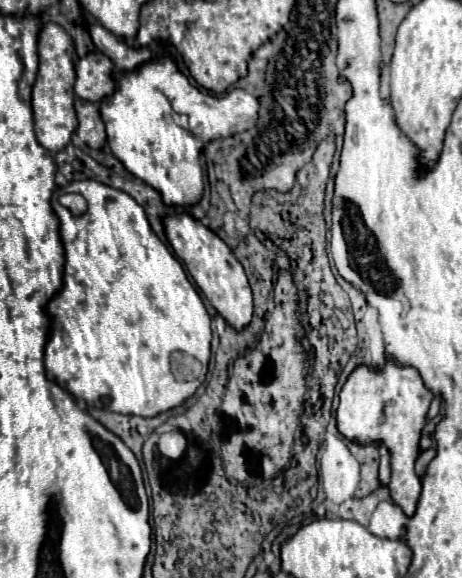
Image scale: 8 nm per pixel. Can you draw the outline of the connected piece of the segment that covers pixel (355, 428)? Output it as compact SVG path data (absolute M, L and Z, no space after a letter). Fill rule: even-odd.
M386 361L382 369L368 369L360 365L352 371L340 393L340 407L336 413L340 433L356 443L384 443L392 453L392 479L388 483L390 497L410 517L416 511L420 497L420 477L414 471L420 453L418 441L426 425L426 413L432 403L432 393L424 387L414 367L400 367L396 361Z

